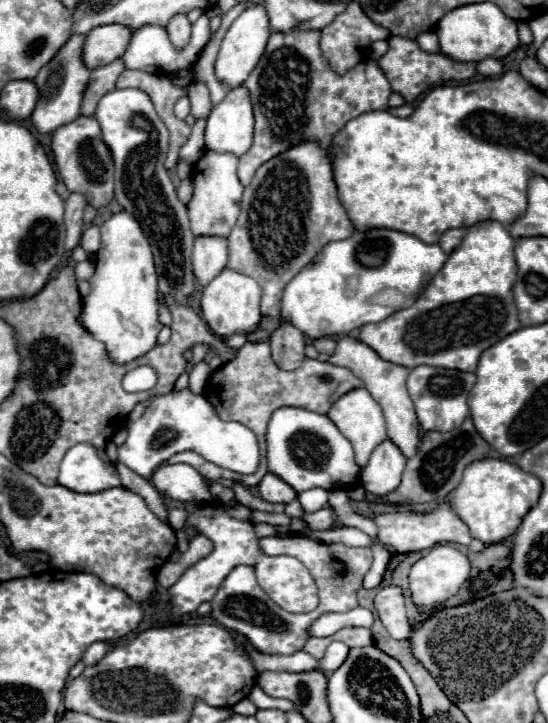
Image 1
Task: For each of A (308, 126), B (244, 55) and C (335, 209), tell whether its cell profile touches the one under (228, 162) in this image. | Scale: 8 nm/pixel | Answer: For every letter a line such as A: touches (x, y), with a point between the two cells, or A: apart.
A: touches (237, 174)
B: apart
C: touches (239, 212)

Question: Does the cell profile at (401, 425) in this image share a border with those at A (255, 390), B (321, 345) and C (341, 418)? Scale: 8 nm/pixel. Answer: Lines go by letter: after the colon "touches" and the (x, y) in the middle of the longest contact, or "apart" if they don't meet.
A: touches (348, 369)
B: touches (334, 347)
C: touches (381, 409)

